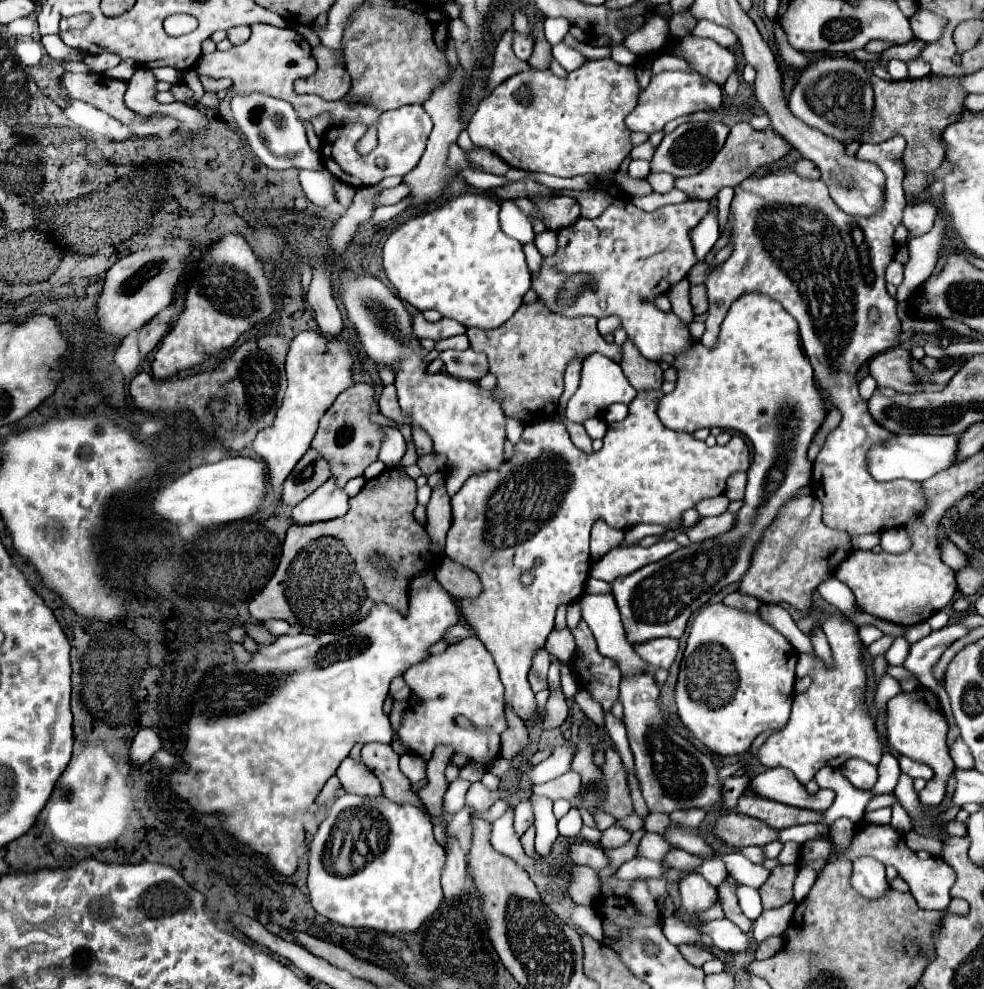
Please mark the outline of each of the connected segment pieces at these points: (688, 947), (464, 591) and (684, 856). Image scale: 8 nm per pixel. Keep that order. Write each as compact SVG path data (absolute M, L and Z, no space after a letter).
M681 944L679 950L685 956L685 960L693 966L703 966L707 960L715 960L715 956L709 950L705 950L701 946L695 946L695 944Z
M449 558L439 565L435 577L455 599L477 597L482 592L477 574Z
M671 850L665 860L671 864L671 868L679 870L679 872L691 872L695 868L699 868L703 864L703 860L699 860L693 854L687 854L685 850Z

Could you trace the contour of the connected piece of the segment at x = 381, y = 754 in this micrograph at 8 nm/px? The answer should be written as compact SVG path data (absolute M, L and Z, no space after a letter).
M381 742L365 744L361 750L361 758L381 780L383 794L389 800L393 800L397 804L411 804L429 816L427 806L421 802L421 798L413 790L409 778L399 768L401 756L389 744L381 744Z

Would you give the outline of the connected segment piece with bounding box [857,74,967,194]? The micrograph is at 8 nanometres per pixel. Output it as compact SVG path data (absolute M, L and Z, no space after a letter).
M933 74L921 80L887 82L877 76L871 76L869 80L871 86L877 86L873 118L867 124L867 128L857 136L857 140L877 142L877 140L887 140L895 134L903 136L907 140L907 148L905 148L907 174L903 180L903 190L907 194L919 194L929 186L929 174L937 170L945 160L945 150L941 148L941 134L949 124L959 120L961 112L965 110L963 100L967 92L959 84L959 78L945 78Z

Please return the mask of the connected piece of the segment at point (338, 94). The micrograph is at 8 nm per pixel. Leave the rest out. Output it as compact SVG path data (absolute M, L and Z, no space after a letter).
M319 44L311 50L317 60L317 72L309 78L295 82L297 94L317 94L323 100L341 100L351 88L347 70L337 62L337 52Z

